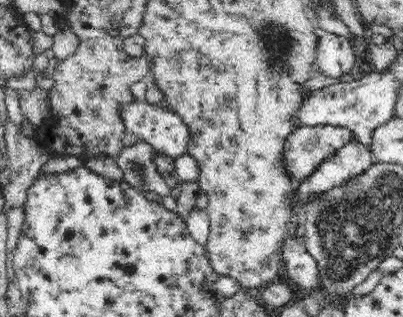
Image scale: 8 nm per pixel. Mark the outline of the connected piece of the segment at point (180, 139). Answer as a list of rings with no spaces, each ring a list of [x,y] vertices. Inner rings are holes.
[[[133,101],[122,108],[121,117],[126,130],[150,144],[156,153],[176,158],[189,148],[190,132],[185,122],[164,105]]]

